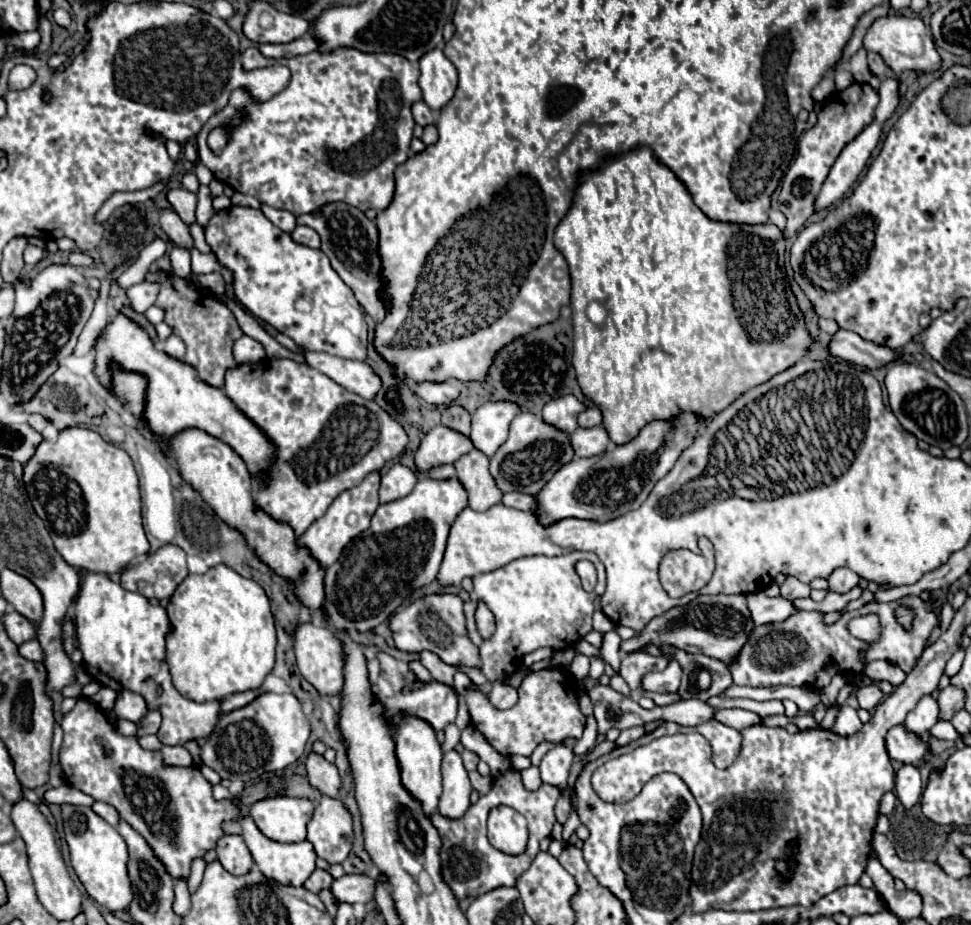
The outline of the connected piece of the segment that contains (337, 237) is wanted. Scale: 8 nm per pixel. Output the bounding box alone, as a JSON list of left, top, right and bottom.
[298,203,388,321]

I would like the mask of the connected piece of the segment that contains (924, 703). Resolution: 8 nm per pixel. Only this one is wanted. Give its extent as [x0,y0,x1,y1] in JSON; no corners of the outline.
[904,695,940,735]

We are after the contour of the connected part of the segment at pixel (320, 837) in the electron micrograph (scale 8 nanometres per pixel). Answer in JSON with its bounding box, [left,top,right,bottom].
[308,795,352,863]

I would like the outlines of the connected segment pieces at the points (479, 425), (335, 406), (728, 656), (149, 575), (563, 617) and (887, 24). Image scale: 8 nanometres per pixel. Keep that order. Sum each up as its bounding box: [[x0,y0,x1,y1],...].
[[472,401,520,457],[224,359,408,537],[622,595,754,665],[120,545,188,599],[464,551,606,709],[864,15,940,73]]

